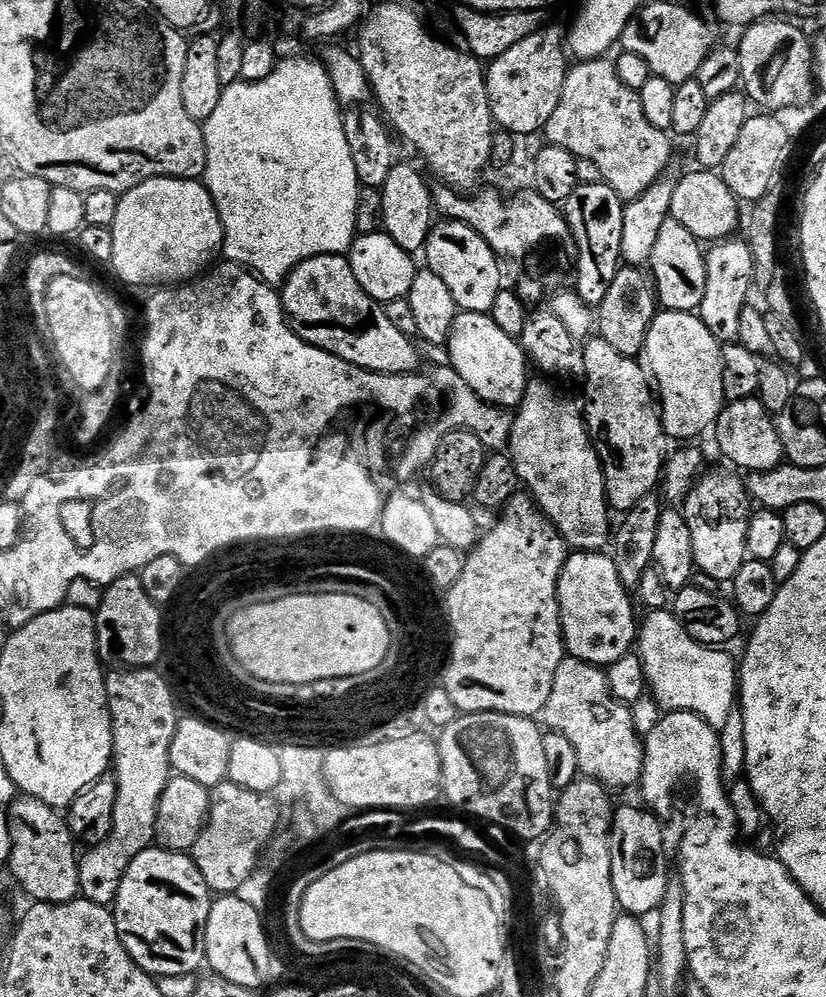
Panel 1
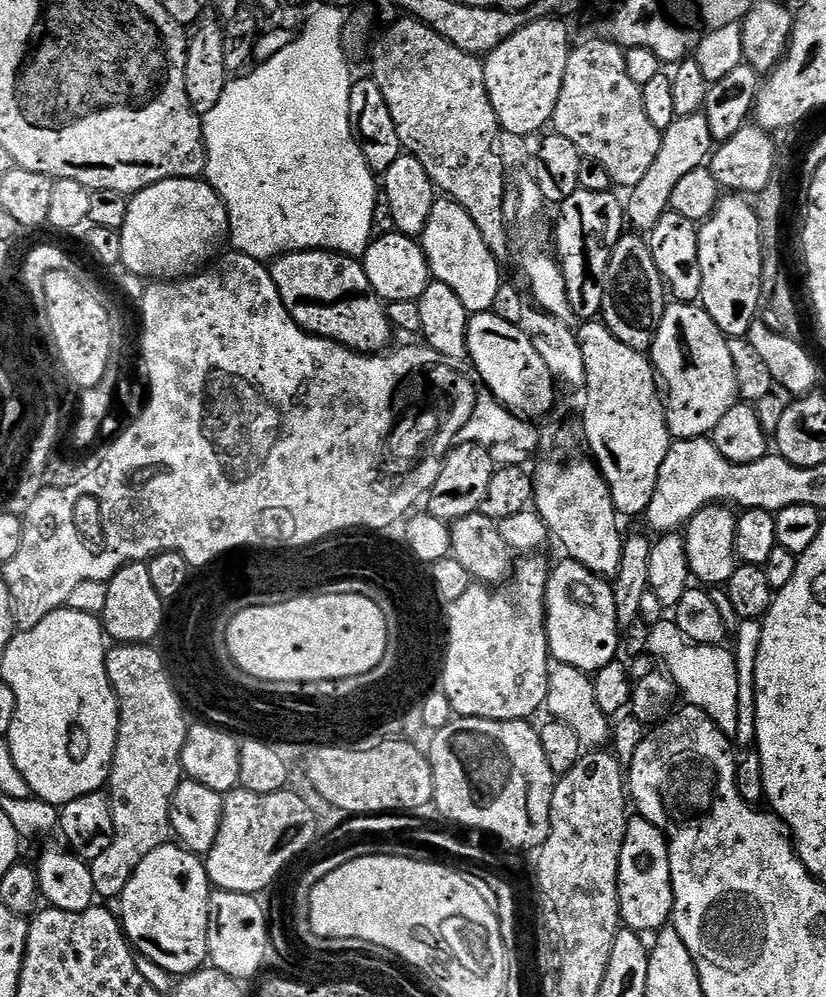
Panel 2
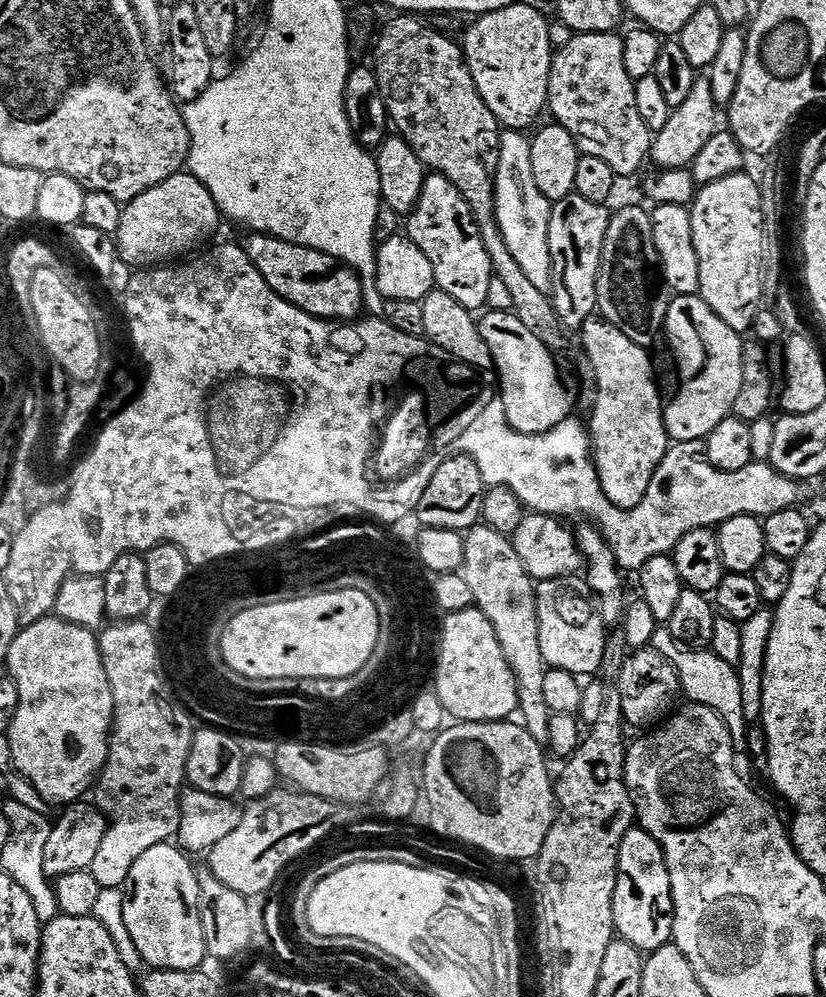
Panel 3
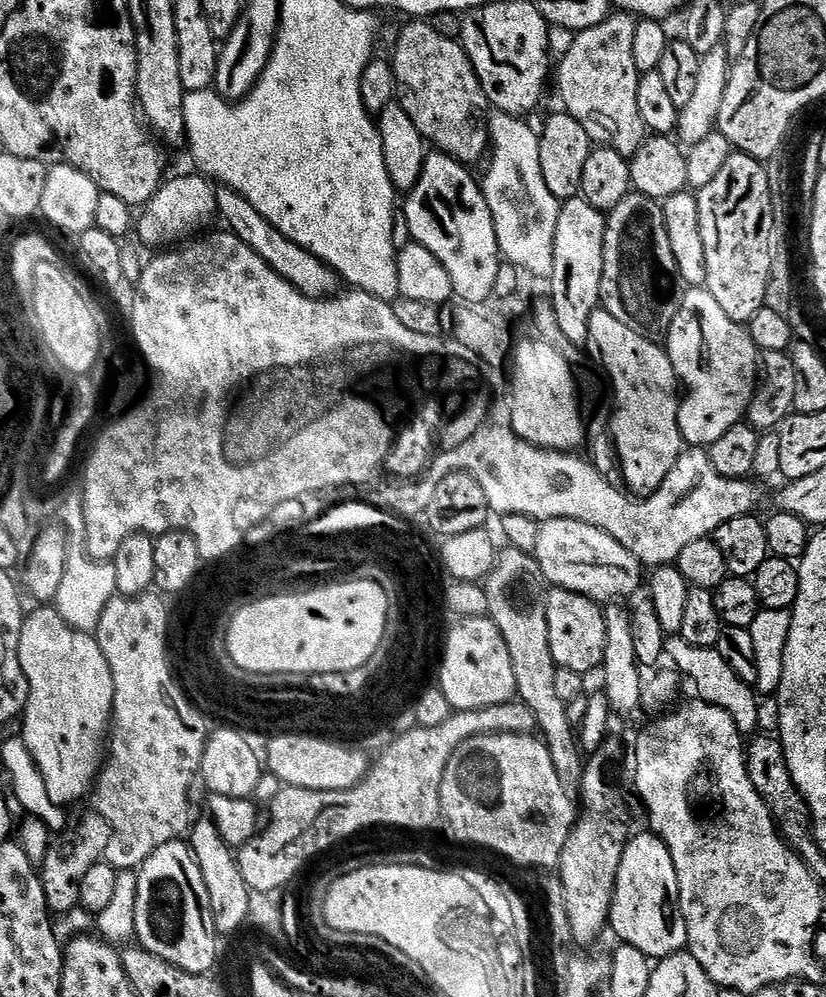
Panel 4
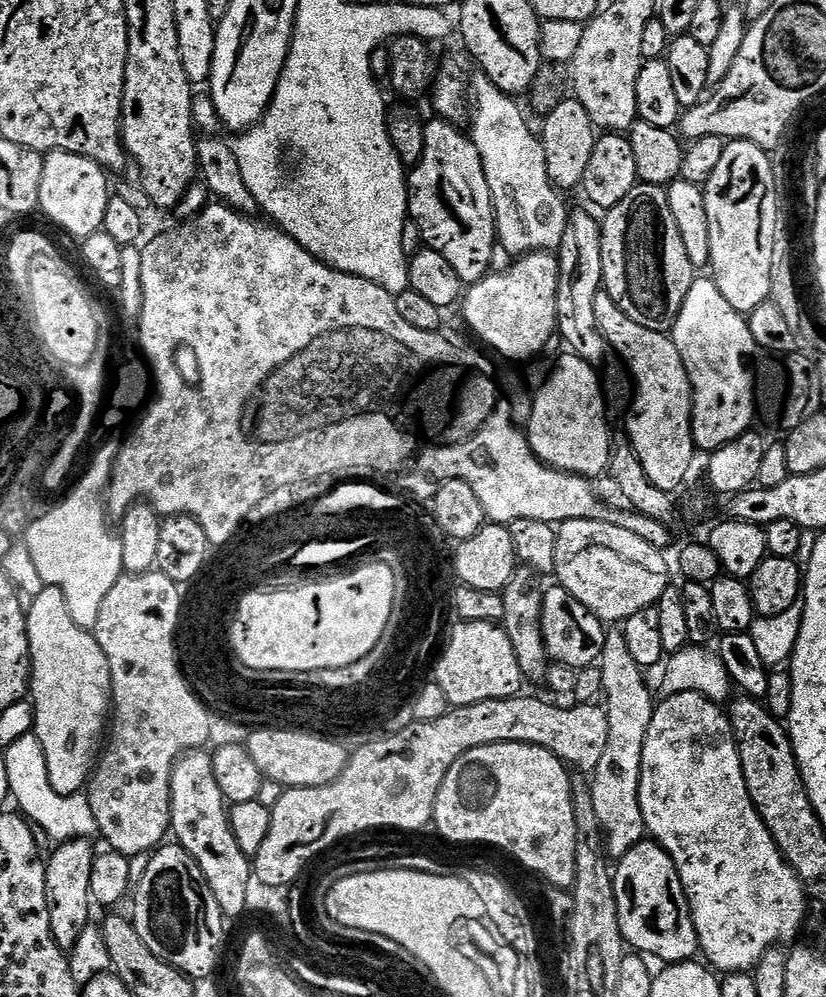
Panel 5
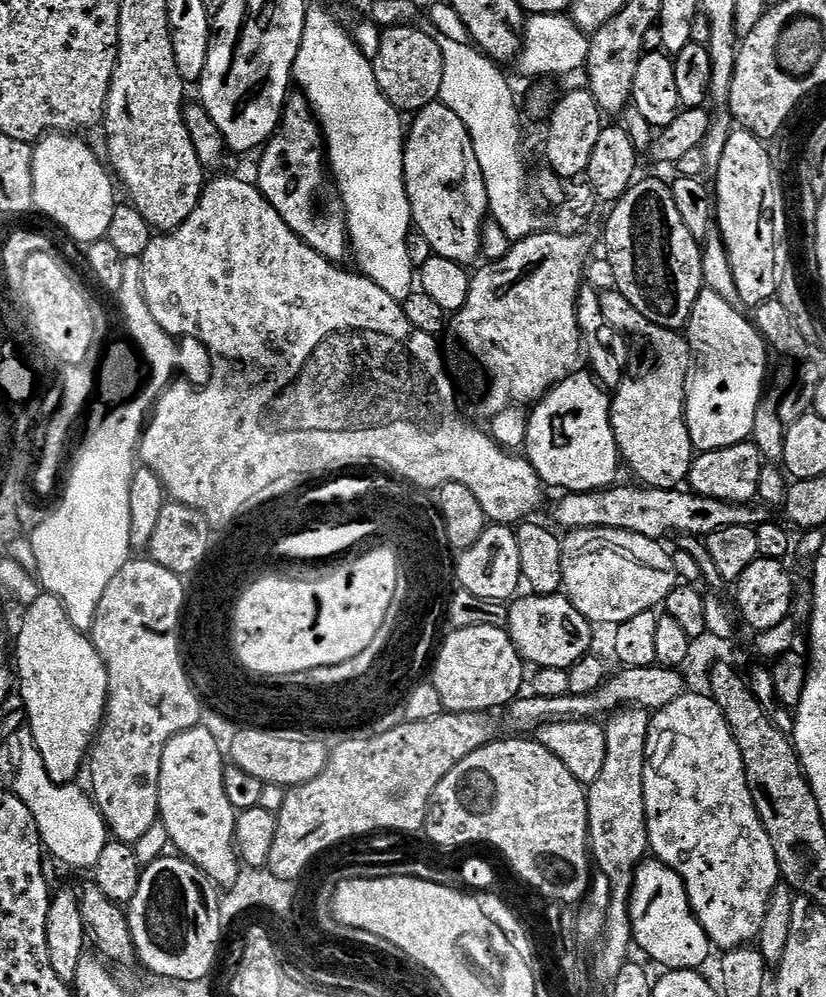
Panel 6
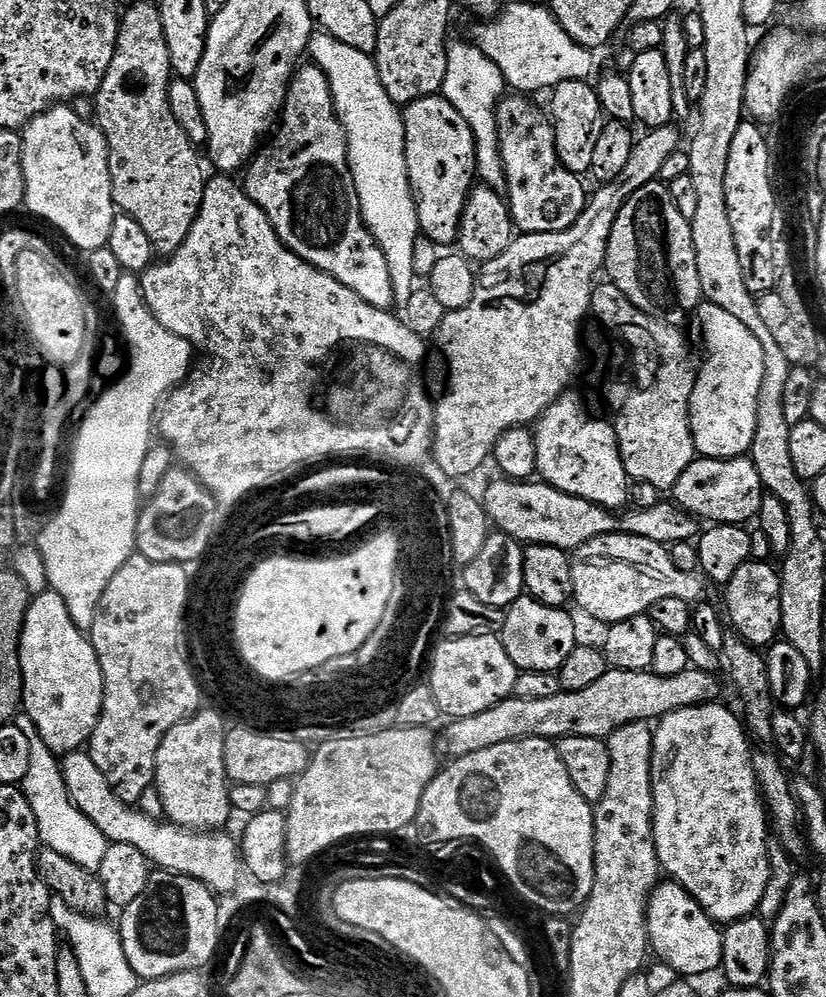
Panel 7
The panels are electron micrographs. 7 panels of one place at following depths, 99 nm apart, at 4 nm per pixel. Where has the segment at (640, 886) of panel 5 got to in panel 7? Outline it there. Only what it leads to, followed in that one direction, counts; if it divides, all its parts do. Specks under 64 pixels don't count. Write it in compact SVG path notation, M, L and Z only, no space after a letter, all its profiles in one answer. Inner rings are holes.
M661 882L656 885L650 902L648 903L648 942L653 953L656 952L676 972L681 972L681 977L704 976L721 967L724 963L724 934L718 927L717 921L705 912L704 907L694 899L689 892L675 882Z

